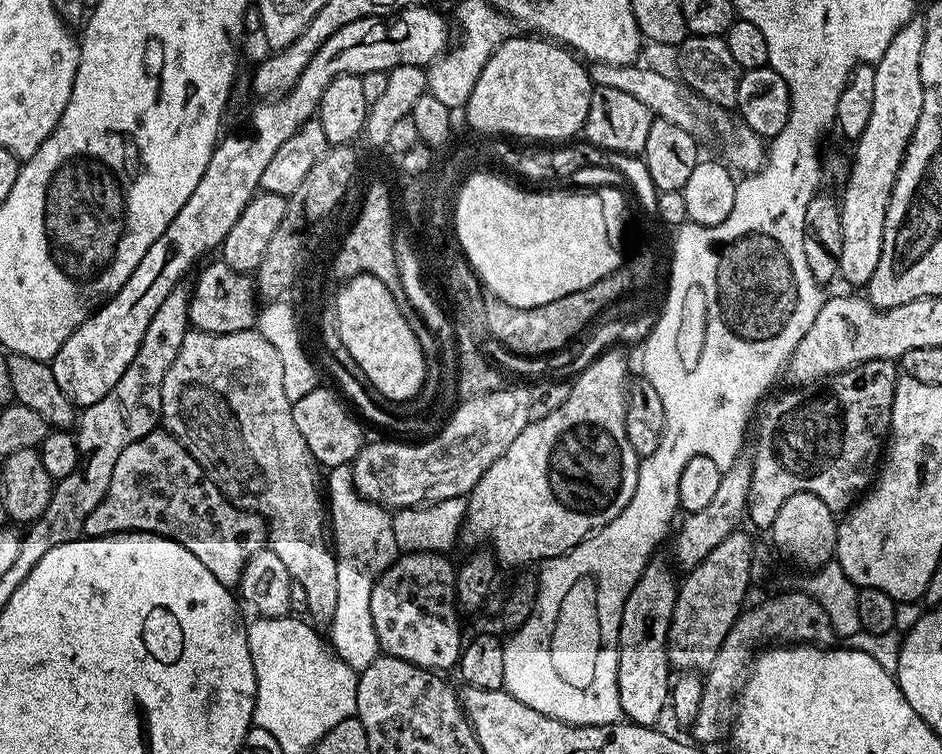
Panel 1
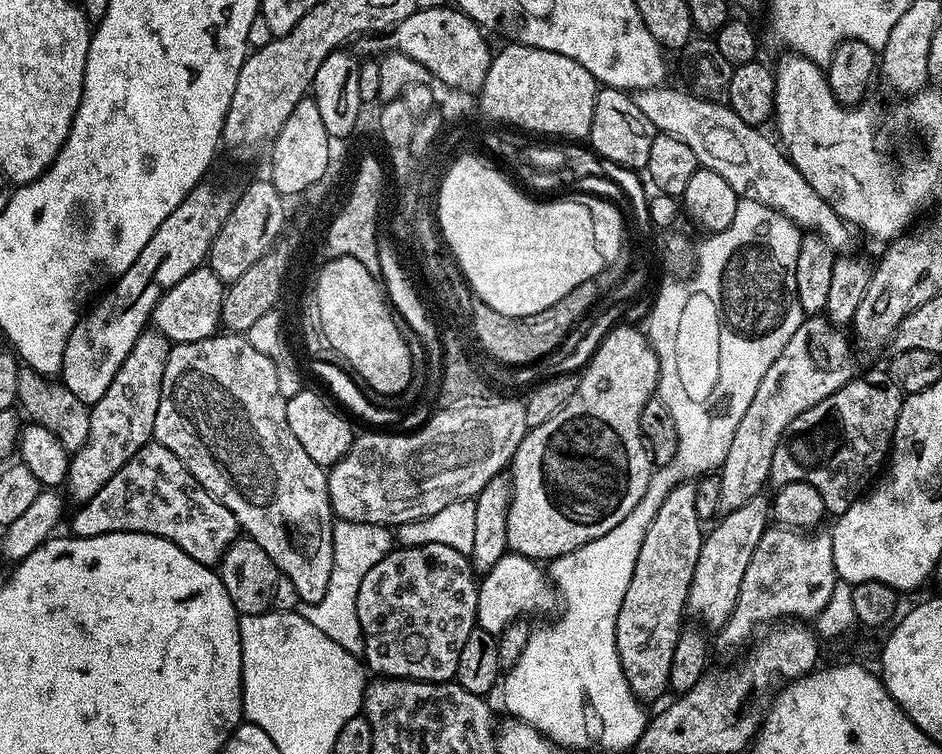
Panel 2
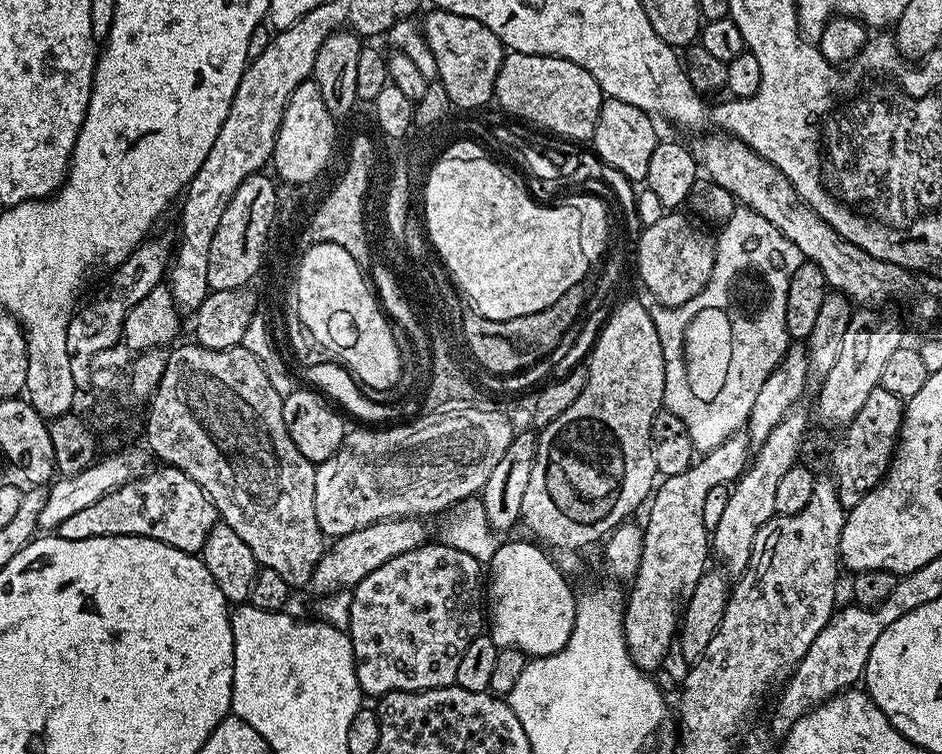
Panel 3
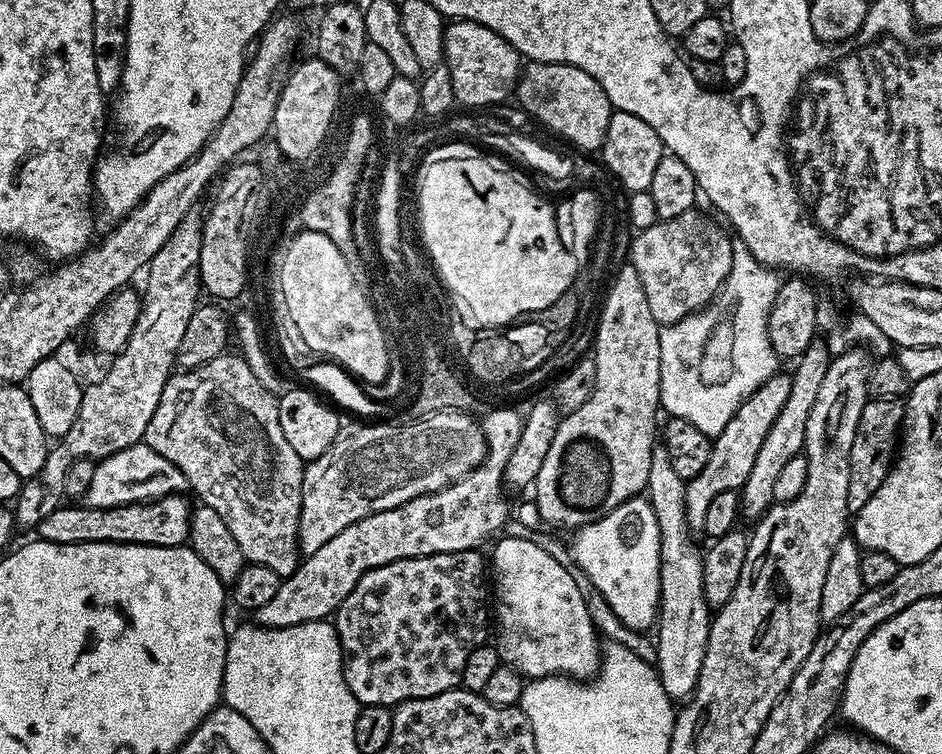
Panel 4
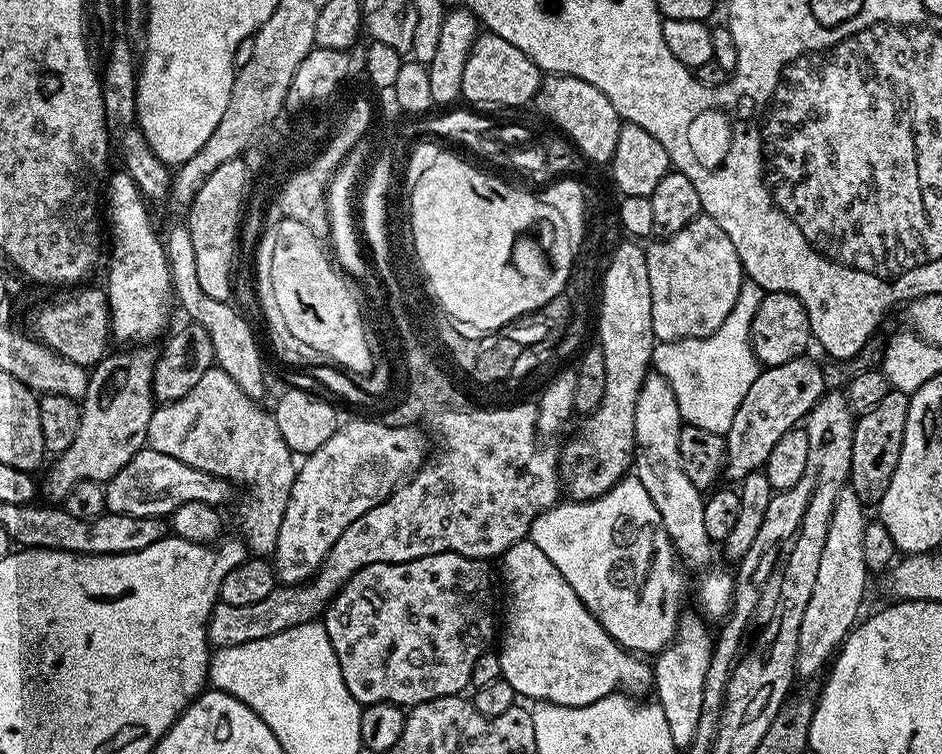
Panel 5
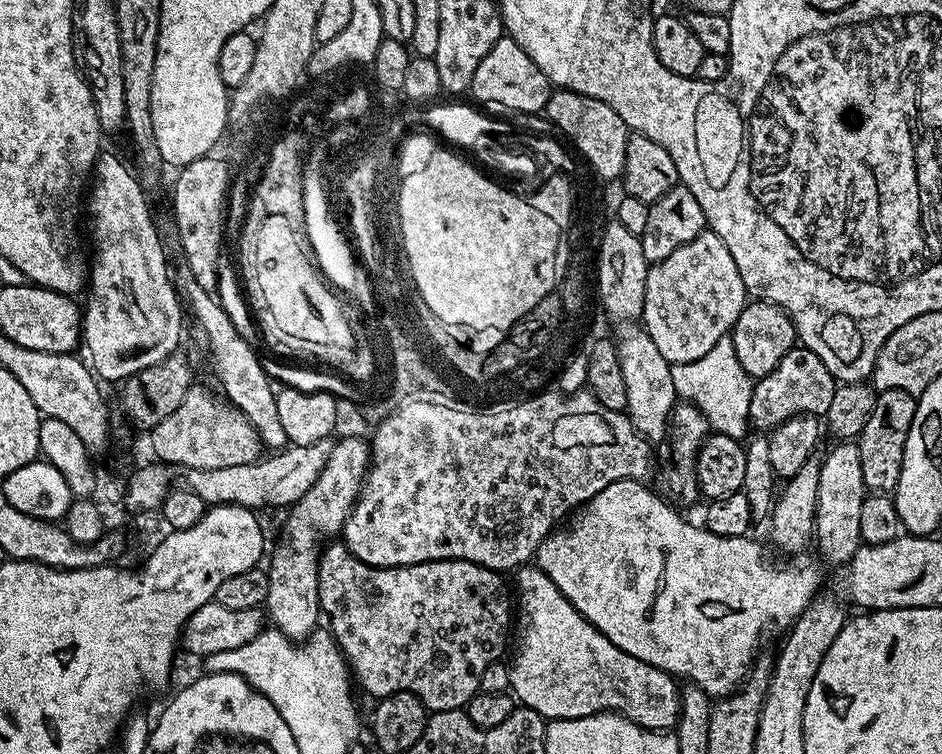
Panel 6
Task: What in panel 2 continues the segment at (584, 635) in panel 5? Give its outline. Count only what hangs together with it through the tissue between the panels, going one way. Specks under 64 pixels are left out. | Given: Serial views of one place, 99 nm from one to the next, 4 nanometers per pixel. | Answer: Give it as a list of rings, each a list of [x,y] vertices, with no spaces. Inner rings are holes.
[[[509,551],[488,572],[483,573],[478,584],[478,610],[476,627],[499,634],[512,621],[521,619],[525,614],[536,616],[539,612],[557,611],[558,593],[539,563],[514,551]]]

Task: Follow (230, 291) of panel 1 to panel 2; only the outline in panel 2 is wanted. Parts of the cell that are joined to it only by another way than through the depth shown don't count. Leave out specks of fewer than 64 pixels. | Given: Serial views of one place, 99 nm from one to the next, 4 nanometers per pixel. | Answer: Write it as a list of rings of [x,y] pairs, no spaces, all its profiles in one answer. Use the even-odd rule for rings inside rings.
[[[207,266],[195,268],[182,282],[161,292],[160,300],[152,311],[151,327],[161,332],[172,344],[198,342],[217,335],[220,323],[222,282]]]

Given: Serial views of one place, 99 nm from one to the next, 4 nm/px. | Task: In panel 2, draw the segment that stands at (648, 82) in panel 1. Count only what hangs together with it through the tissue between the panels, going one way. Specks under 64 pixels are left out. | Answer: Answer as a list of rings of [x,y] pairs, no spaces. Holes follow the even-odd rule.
[[[680,86],[668,87],[647,88],[634,96],[638,110],[650,118],[657,133],[686,142],[686,146],[694,150],[697,165],[714,170],[714,174],[721,176],[735,190],[737,197],[757,200],[767,208],[778,209],[783,216],[793,220],[797,228],[821,236],[837,254],[853,251],[853,229],[848,221],[834,211],[830,202],[826,202],[826,198],[822,198],[806,178],[802,178],[773,137],[772,141],[764,130],[742,122],[727,103],[703,100]]]

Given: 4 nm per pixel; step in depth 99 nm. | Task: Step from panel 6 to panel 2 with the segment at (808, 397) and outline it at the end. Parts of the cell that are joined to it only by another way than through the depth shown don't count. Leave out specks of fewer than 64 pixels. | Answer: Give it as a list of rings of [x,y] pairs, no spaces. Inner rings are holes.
[[[685,482],[670,490],[662,506],[658,506],[658,514],[654,514],[654,522],[650,522],[646,538],[642,538],[642,550],[638,550],[638,562],[634,562],[634,574],[630,578],[630,586],[626,586],[626,598],[622,598],[622,606],[618,610],[616,645],[622,674],[626,674],[630,690],[642,702],[656,700],[663,692],[669,691],[671,659],[678,645],[680,631],[686,624],[690,582],[694,578],[694,566],[698,566],[698,554],[706,535],[702,521],[698,518],[698,510],[694,510],[695,493],[696,484]]]

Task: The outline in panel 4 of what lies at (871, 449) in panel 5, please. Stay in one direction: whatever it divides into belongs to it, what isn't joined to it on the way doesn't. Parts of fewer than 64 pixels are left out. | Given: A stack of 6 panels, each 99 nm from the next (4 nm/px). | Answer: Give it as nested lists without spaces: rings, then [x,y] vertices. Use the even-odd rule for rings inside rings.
[[[869,399],[867,406],[862,410],[862,418],[858,422],[858,430],[854,434],[854,446],[852,447],[852,485],[848,495],[849,513],[855,514],[874,498],[874,490],[882,486],[888,471],[892,469],[894,457],[898,452],[898,441],[902,436],[904,422],[903,399],[878,400]]]

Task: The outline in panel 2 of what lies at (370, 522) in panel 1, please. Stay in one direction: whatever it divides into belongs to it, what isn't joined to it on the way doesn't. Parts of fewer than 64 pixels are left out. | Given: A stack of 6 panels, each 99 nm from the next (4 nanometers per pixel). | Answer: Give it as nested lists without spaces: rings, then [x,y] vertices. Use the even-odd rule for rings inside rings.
[[[349,520],[335,521],[332,527],[332,549],[334,550],[334,566],[331,567],[329,585],[326,595],[316,604],[301,601],[297,608],[300,617],[313,623],[322,634],[333,639],[344,650],[363,655],[364,635],[358,619],[357,596],[362,579],[388,554],[394,547],[394,536],[387,525],[372,523],[356,523]]]

